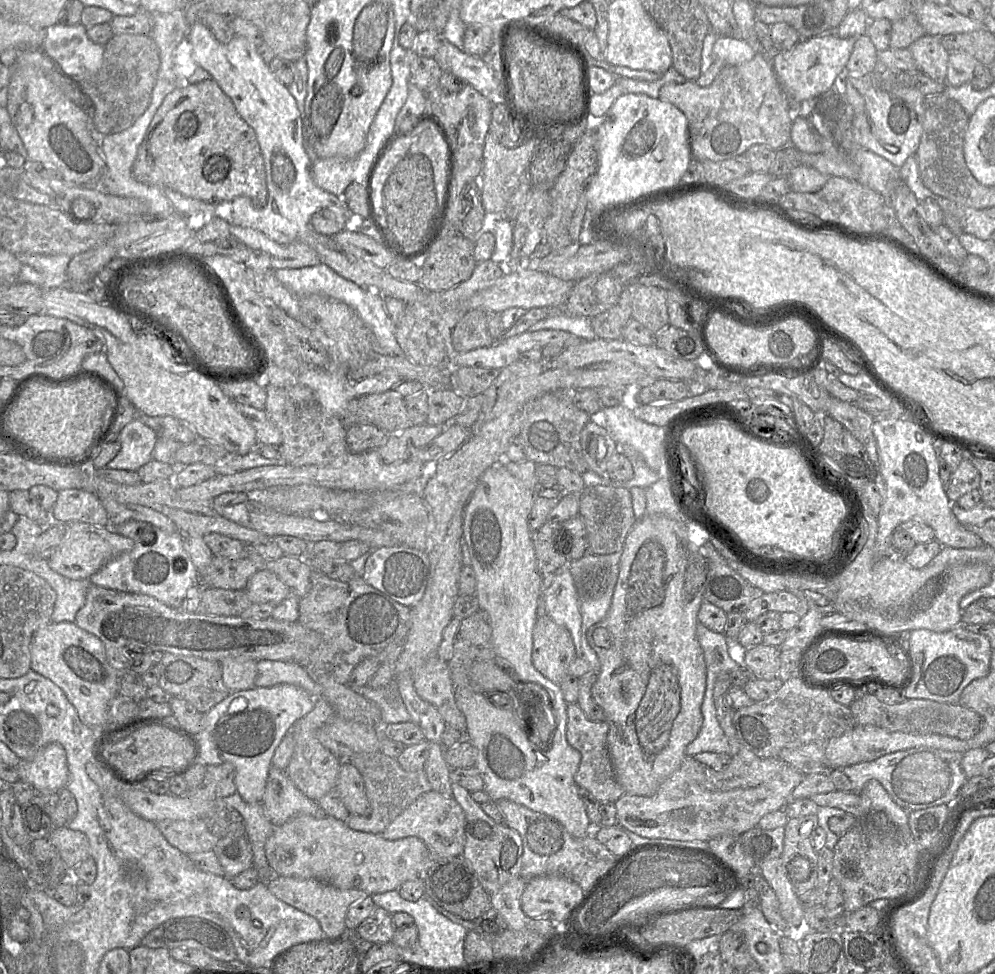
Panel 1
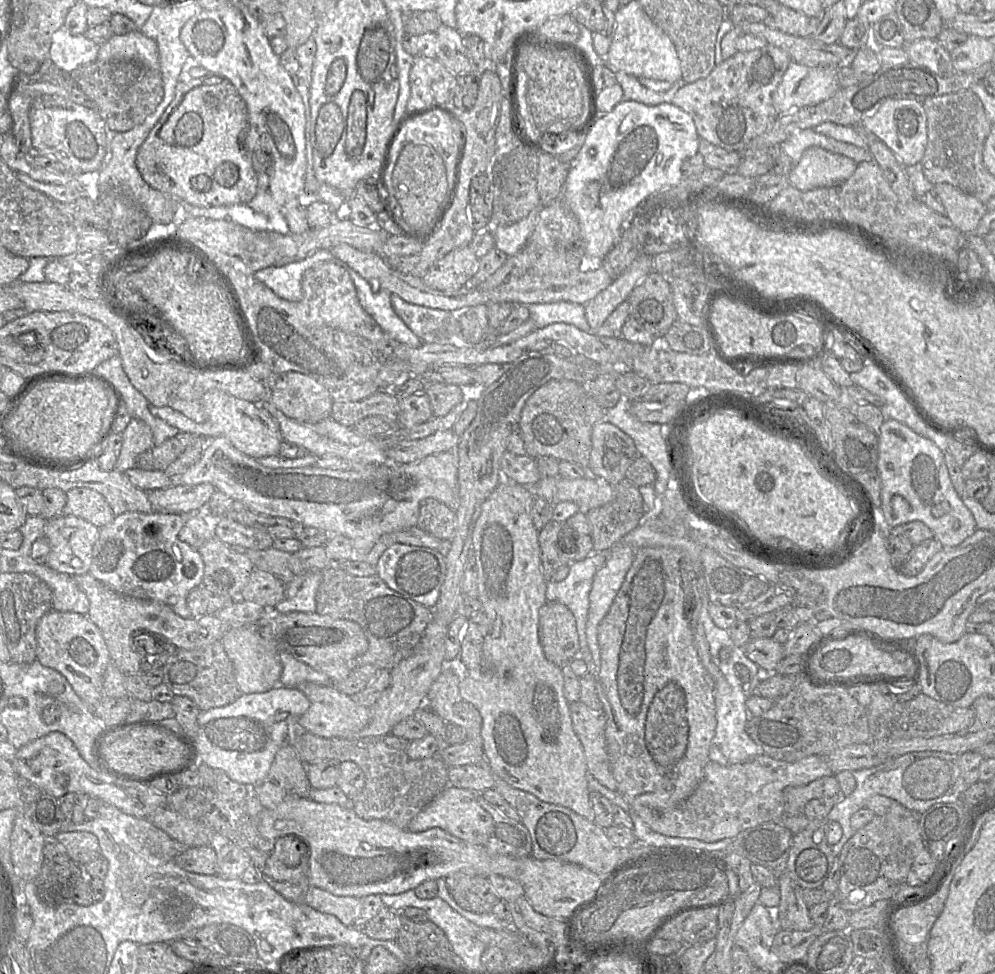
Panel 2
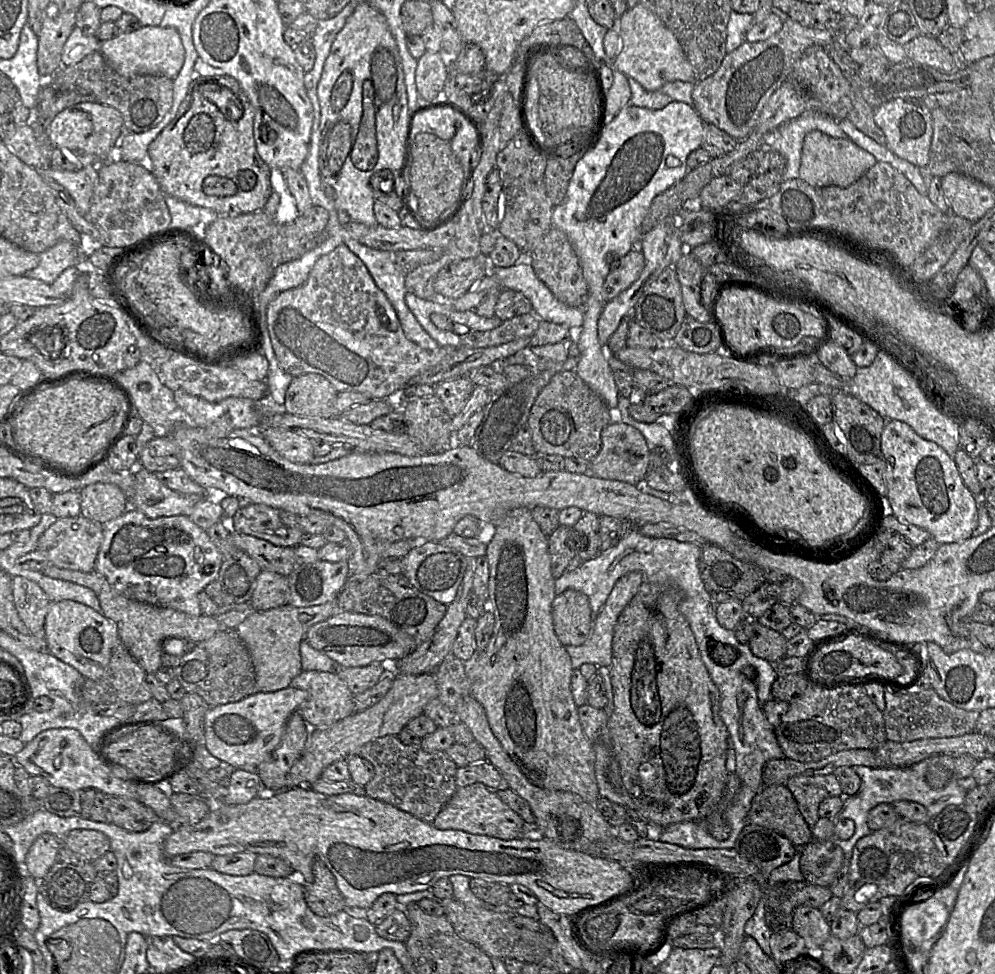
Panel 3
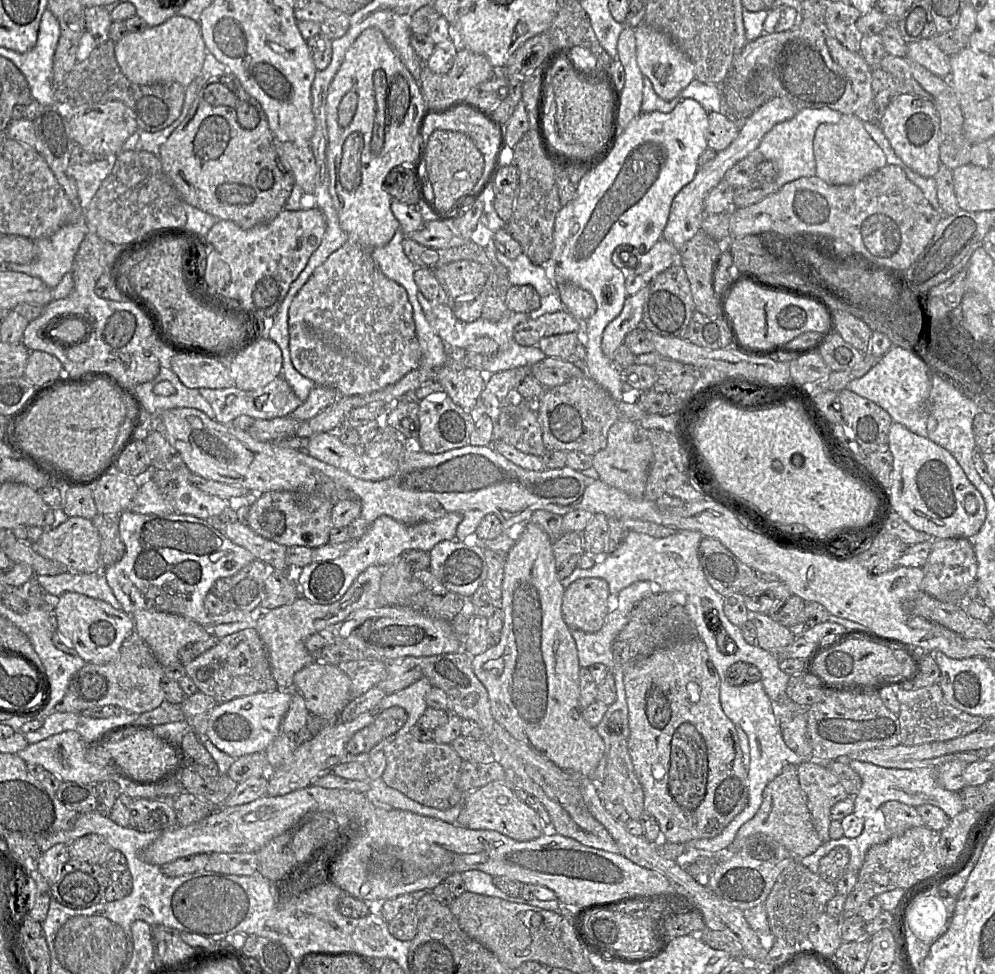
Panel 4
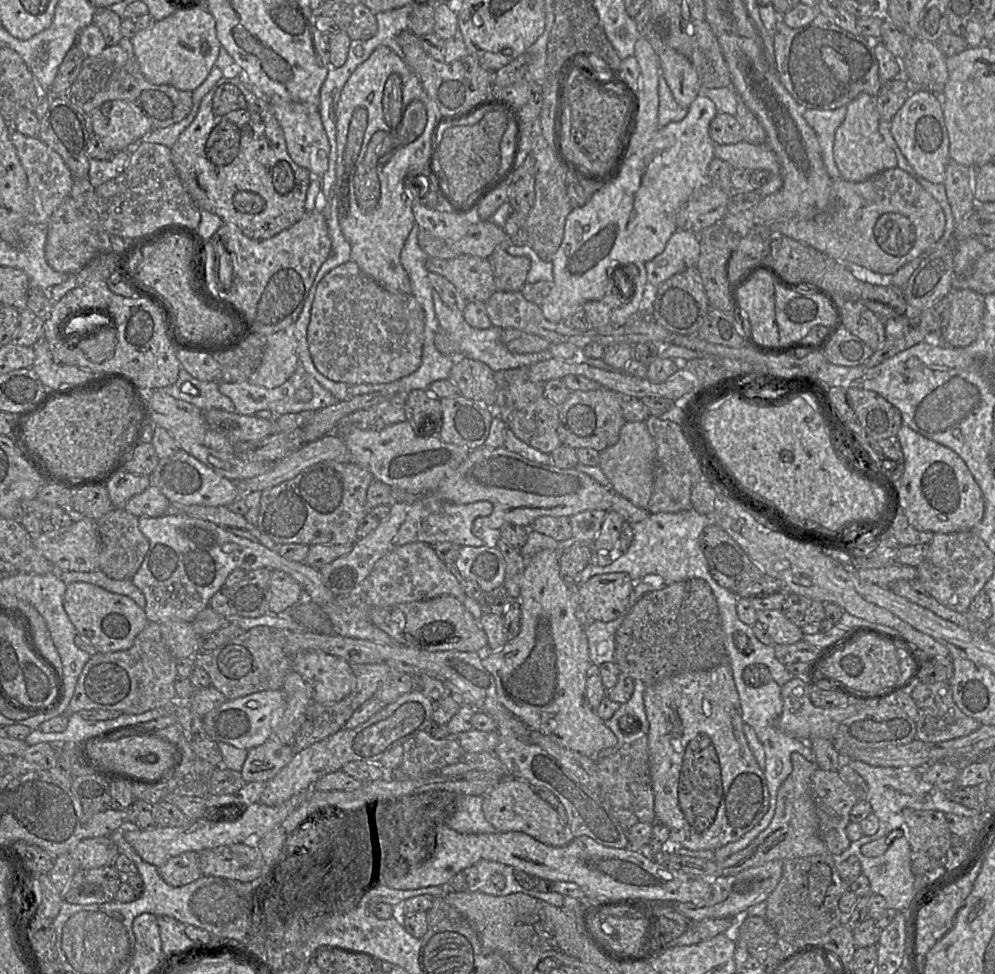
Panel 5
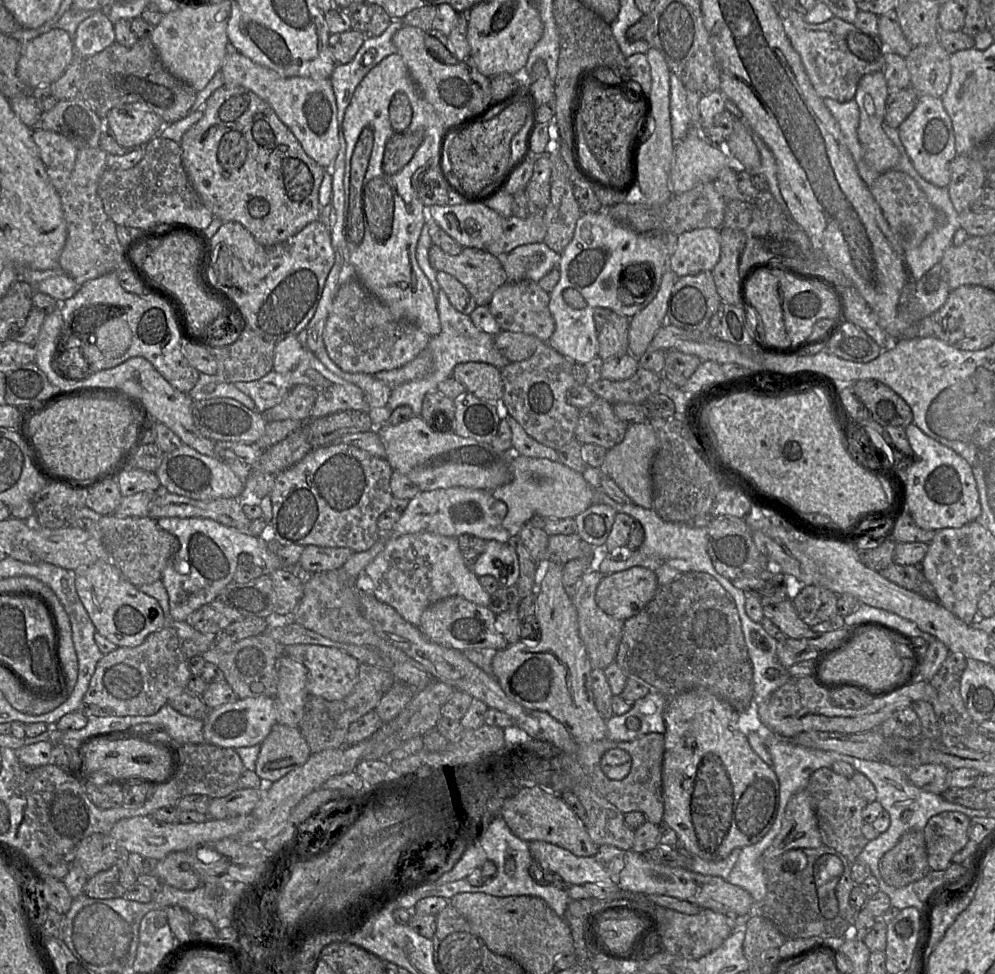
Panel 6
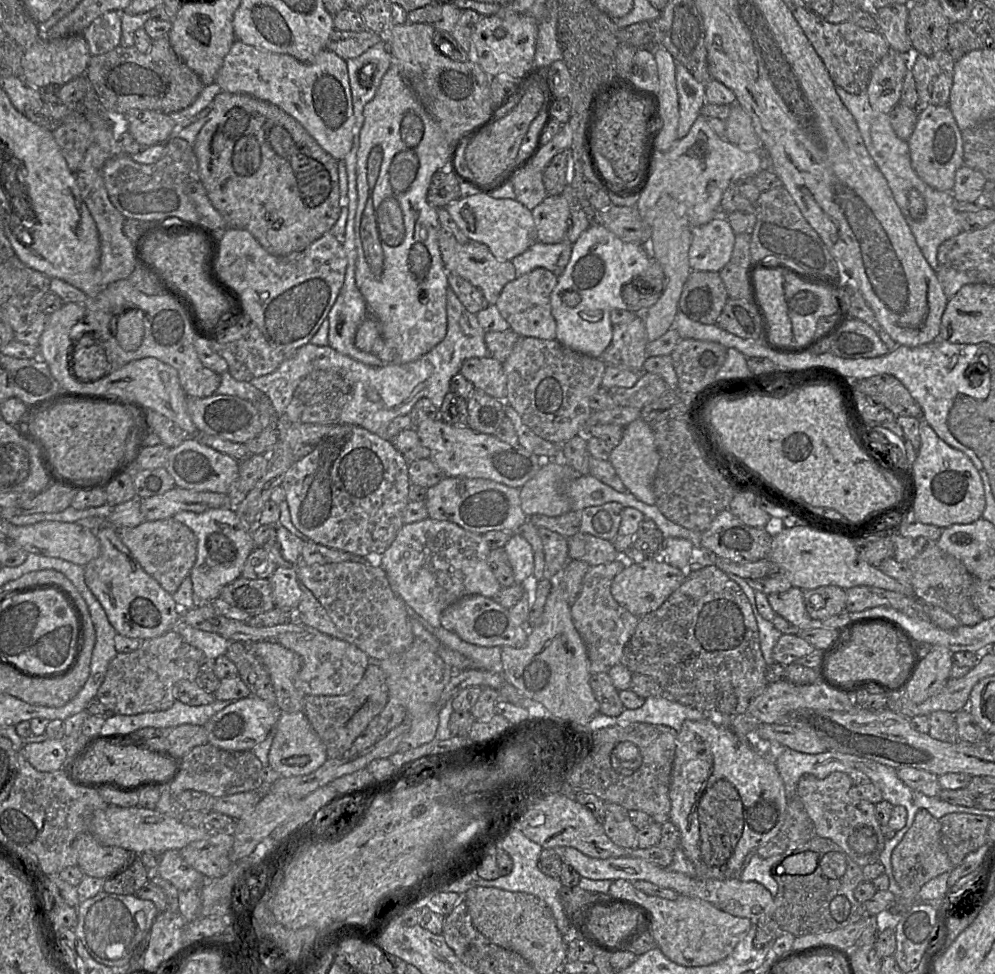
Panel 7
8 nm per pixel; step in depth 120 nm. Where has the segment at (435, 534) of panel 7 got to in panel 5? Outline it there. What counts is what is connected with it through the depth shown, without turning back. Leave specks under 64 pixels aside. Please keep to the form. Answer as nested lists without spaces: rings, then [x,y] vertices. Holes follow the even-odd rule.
[[[413,542],[397,547],[380,558],[369,574],[371,588],[367,593],[370,606],[385,607],[401,603],[429,600],[441,595],[457,598],[476,618],[483,615],[477,600],[468,597],[459,581],[440,560],[430,544]]]

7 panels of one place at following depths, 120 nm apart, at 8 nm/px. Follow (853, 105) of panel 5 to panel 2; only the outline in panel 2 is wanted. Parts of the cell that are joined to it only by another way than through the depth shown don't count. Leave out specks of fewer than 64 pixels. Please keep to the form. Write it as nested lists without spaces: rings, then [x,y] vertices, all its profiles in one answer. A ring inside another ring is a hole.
[[[812,147],[789,172],[788,180],[791,186],[801,191],[830,187],[847,180],[857,165],[848,157]]]

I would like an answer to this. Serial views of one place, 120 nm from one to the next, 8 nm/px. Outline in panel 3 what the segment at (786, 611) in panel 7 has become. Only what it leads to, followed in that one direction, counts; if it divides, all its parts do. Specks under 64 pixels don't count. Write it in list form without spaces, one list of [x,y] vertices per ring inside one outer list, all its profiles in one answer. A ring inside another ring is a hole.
[[[753,620],[754,635],[750,639],[749,648],[752,653],[772,664],[786,656],[787,639],[781,632],[761,625]]]

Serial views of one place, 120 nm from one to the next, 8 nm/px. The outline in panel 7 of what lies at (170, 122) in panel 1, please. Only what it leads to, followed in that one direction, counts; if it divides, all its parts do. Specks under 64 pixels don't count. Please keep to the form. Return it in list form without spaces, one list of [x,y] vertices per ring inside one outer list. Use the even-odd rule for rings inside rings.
[[[222,91],[213,99],[212,109],[192,146],[197,158],[199,176],[207,196],[213,207],[225,220],[226,226],[248,231],[272,255],[286,256],[303,250],[313,241],[328,233],[340,216],[338,161],[324,151],[295,119],[275,105],[246,93]]]

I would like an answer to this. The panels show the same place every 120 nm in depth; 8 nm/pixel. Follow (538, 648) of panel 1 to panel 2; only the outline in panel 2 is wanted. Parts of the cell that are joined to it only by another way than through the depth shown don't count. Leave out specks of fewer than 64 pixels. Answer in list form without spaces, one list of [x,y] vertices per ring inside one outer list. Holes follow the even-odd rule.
[[[546,602],[539,615],[539,640],[546,658],[563,666],[576,658],[580,649],[575,616],[564,604]]]

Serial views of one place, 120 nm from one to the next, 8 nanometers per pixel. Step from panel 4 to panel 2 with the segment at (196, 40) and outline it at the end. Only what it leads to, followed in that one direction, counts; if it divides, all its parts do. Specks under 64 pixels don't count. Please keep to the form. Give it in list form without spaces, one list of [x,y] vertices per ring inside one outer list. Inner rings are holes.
[[[137,29],[124,35],[113,35],[100,45],[97,60],[126,60],[159,69],[159,52],[154,39]]]

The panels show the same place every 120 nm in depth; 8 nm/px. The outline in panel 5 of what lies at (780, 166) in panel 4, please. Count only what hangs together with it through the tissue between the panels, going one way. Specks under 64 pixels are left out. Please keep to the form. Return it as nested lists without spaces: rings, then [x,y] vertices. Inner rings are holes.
[[[846,106],[834,110],[805,109],[804,118],[815,131],[824,166],[832,178],[841,178],[833,156],[834,136],[843,122],[847,112]],[[741,141],[735,144],[715,144],[714,156],[727,162],[733,169],[769,171],[770,181],[758,188],[761,198],[776,193],[782,187],[779,161],[767,142],[750,144]]]

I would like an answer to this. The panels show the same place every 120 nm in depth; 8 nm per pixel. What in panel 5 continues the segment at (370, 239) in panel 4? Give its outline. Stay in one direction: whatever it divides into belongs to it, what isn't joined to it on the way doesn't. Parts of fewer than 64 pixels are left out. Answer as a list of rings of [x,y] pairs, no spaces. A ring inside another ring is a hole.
[[[378,46],[370,56],[362,62],[351,74],[345,83],[340,98],[336,106],[335,126],[336,126],[336,147],[337,162],[334,183],[334,193],[336,194],[336,204],[338,211],[338,220],[342,234],[350,245],[351,260],[371,279],[383,286],[390,292],[411,294],[410,279],[400,262],[401,250],[405,244],[409,233],[416,225],[412,212],[413,206],[413,187],[411,186],[410,174],[416,168],[429,167],[432,159],[432,134],[436,128],[436,123],[440,116],[438,115],[434,104],[427,97],[422,85],[406,62],[396,55],[386,46]]]

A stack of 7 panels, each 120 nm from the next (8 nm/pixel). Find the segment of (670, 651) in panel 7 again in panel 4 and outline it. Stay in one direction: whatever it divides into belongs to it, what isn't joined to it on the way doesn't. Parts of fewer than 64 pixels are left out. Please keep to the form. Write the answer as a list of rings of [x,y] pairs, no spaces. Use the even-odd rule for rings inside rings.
[[[658,592],[636,603],[612,644],[612,652],[615,663],[626,667],[657,652],[697,639],[698,631],[686,611],[685,595],[680,592]]]

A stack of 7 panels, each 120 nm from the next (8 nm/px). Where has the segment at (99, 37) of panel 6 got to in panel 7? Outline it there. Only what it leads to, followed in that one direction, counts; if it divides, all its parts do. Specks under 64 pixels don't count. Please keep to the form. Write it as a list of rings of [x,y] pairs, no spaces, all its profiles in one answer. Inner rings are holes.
[[[108,11],[97,17],[83,32],[92,56],[109,52],[120,45],[121,17],[119,11]]]

